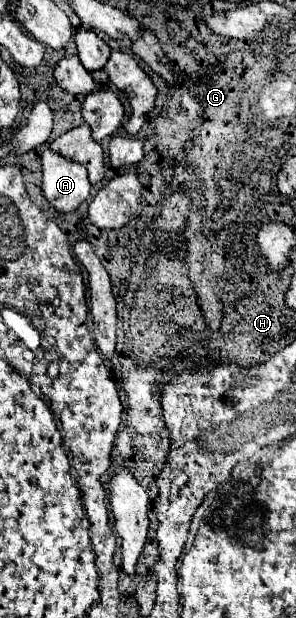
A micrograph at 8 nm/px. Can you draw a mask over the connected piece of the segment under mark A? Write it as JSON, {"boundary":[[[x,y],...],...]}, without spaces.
{"boundary":[[[50,148],[42,152],[42,194],[58,212],[74,212],[90,194],[86,168]]]}

